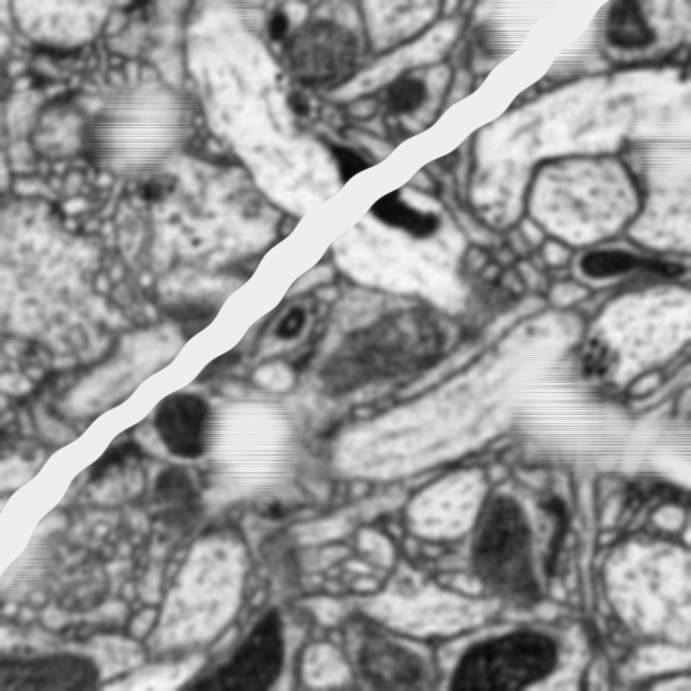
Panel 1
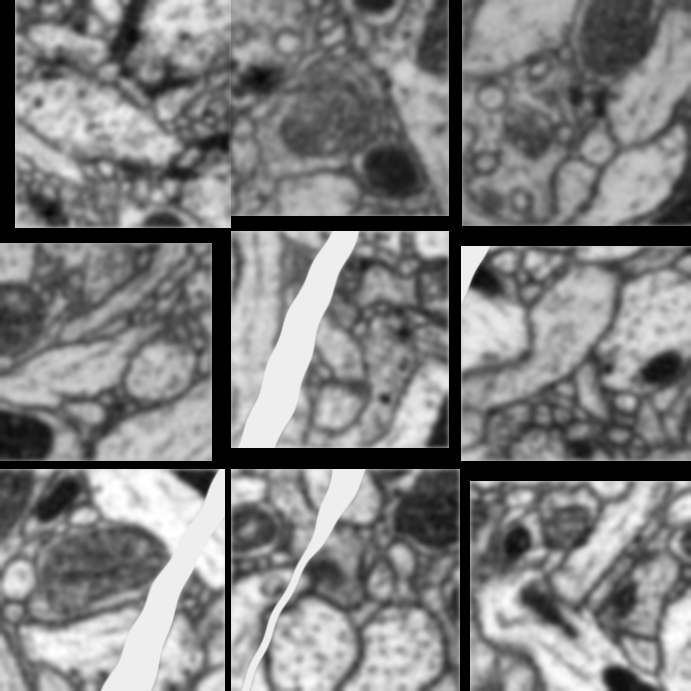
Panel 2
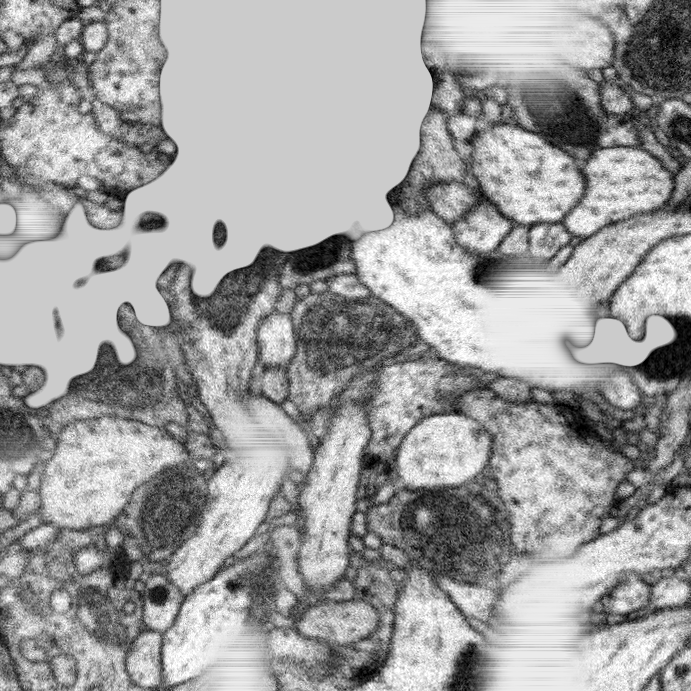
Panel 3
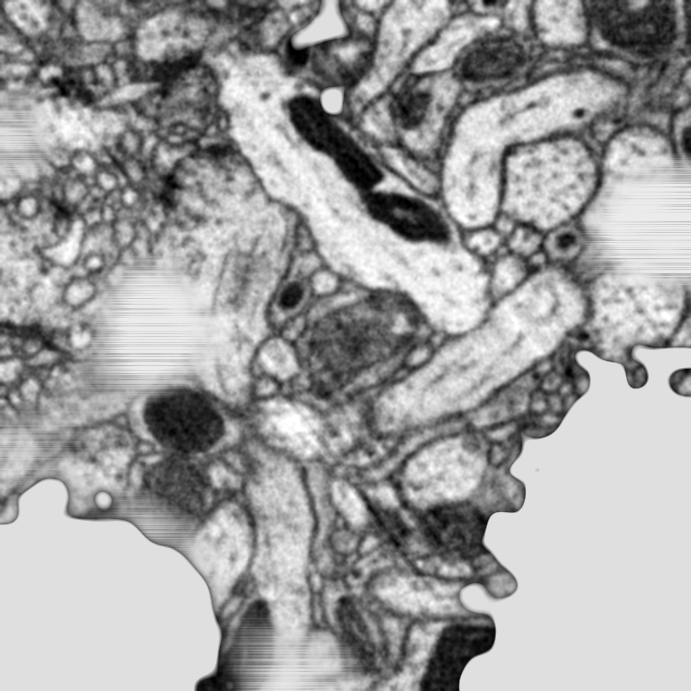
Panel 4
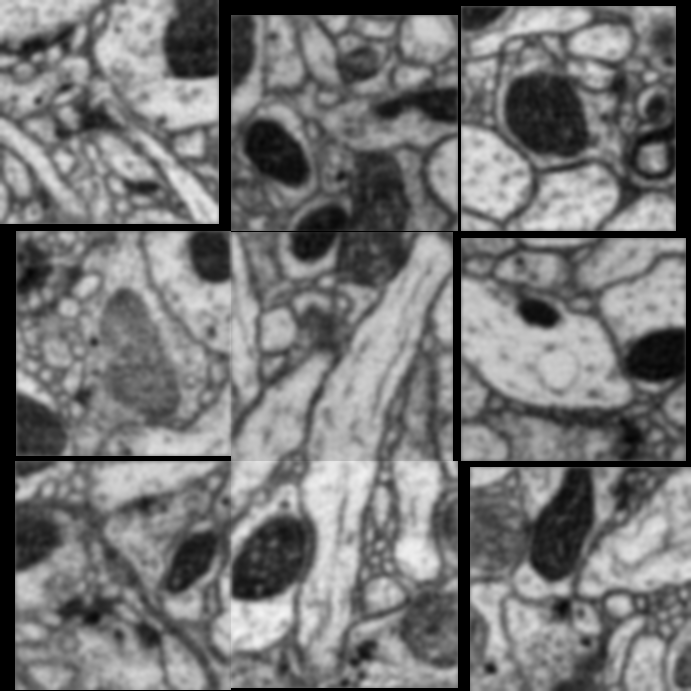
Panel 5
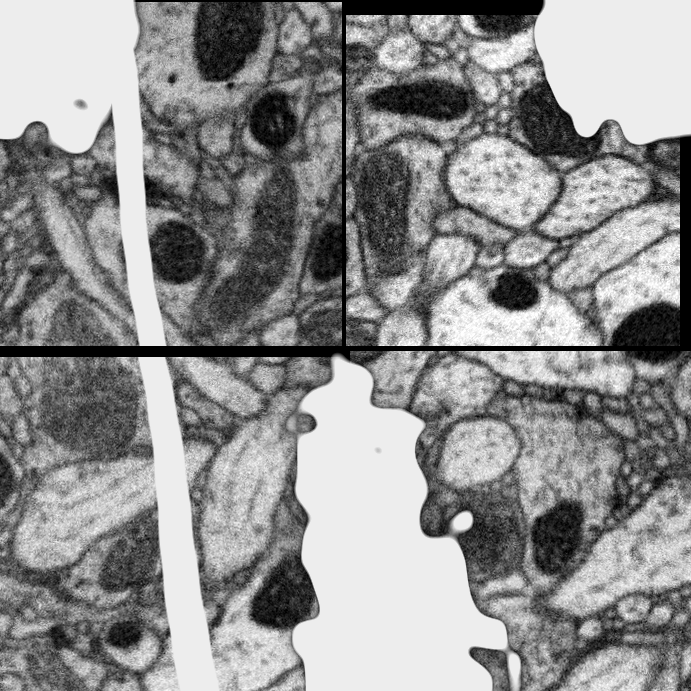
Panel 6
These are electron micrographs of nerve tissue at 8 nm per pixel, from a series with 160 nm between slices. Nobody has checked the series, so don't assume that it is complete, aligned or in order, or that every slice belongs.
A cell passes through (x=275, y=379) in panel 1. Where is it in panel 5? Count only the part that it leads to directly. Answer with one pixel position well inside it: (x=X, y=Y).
(x=279, y=329)

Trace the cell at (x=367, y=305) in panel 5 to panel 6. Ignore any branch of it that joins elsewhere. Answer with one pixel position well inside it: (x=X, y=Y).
(x=363, y=307)

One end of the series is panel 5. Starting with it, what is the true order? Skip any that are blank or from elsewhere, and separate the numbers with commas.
5, 6, 3, 2, 4, 1

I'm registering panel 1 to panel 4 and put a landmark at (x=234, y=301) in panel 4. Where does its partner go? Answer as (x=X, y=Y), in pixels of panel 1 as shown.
(x=224, y=290)

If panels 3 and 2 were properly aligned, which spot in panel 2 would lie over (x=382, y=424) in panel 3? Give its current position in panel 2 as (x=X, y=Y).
(x=175, y=673)

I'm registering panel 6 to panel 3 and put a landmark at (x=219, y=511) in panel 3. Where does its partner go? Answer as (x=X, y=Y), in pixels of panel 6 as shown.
(x=226, y=523)

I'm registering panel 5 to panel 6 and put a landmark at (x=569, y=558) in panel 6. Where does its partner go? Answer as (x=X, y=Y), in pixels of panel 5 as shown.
(x=567, y=556)

